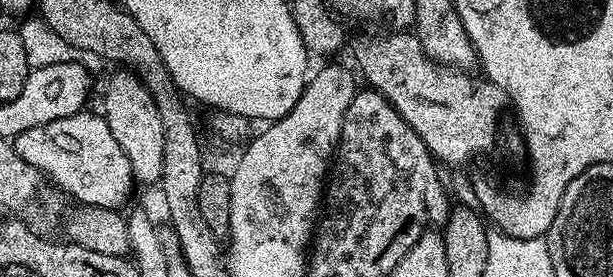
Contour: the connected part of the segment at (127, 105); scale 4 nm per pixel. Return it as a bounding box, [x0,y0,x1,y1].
[104,69,164,184]

